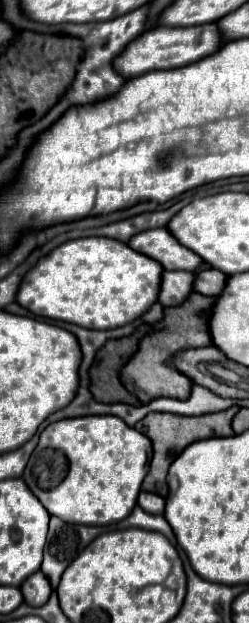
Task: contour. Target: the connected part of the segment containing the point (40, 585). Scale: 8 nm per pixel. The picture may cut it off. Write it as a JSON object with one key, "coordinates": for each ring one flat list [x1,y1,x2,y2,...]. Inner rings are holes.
{"coordinates":[[36,571,34,575,30,575,22,585,20,585,20,591,24,595,24,603,32,605,32,607,38,607,38,605,44,605,52,593,52,587,50,583,46,581,44,573,42,571]]}

